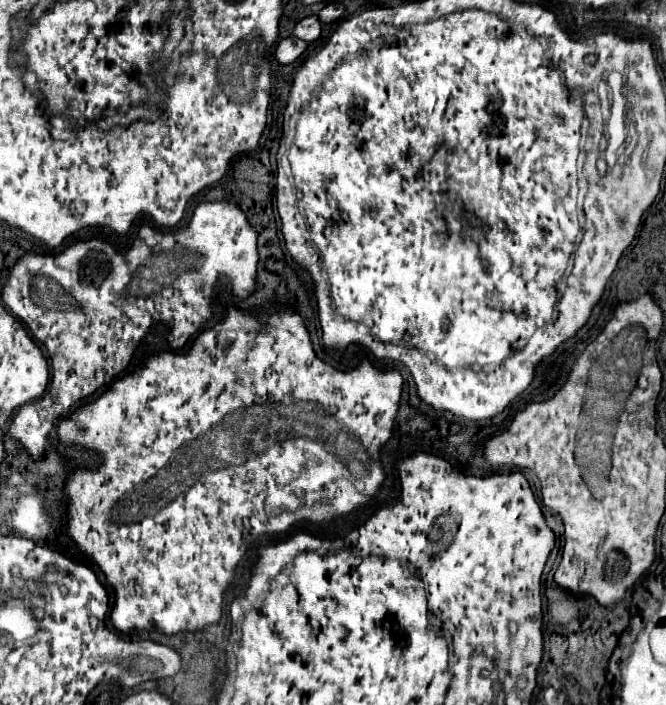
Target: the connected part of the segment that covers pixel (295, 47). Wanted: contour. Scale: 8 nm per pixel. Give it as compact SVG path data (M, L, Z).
M290 36L290 38L282 38L280 44L276 46L276 60L282 62L282 64L292 64L294 60L298 60L304 52L306 52L308 44L296 36Z

